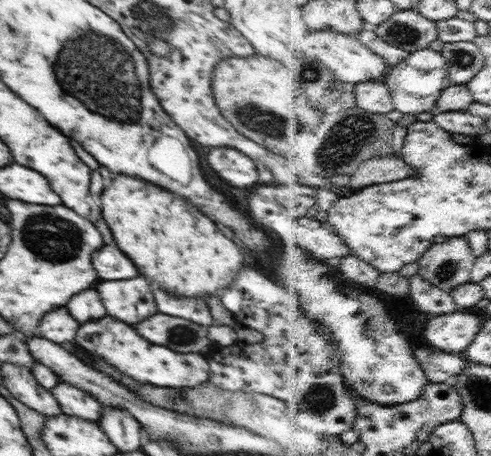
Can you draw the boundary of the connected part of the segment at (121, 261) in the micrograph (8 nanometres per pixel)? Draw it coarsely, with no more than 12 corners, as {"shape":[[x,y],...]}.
{"shape":[[118,247],[94,251],[92,265],[104,281],[132,279],[134,263]]}

